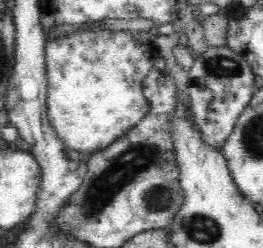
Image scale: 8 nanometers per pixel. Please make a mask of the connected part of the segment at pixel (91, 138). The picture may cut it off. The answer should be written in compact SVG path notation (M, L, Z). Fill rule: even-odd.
M129 30L81 31L68 36L49 38L45 45L45 69L47 118L56 138L64 147L80 153L102 151L135 127L150 106L143 95L142 82L155 68L157 53L148 45L132 36Z

